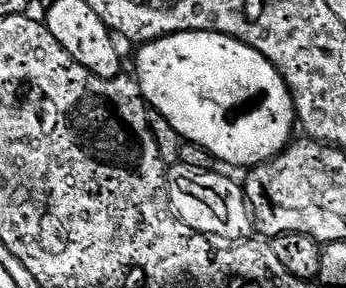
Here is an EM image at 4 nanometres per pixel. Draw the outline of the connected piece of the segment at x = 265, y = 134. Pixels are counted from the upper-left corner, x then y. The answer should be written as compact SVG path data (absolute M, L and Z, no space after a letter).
M178 32L172 36L162 36L160 40L146 41L136 51L133 57L134 64L134 75L138 79L148 105L154 111L162 114L165 122L169 122L169 126L173 126L173 130L177 130L177 134L183 137L186 143L201 146L209 154L213 154L225 162L233 162L233 166L241 166L250 170L259 164L269 162L274 156L280 156L292 143L293 137L296 135L296 133L294 134L294 132L297 132L295 99L292 98L291 91L287 89L287 83L281 78L281 74L273 66L273 62L269 62L269 58L265 58L265 54L253 50L253 46L245 46L245 42L234 40L225 34L217 34L216 32Z

